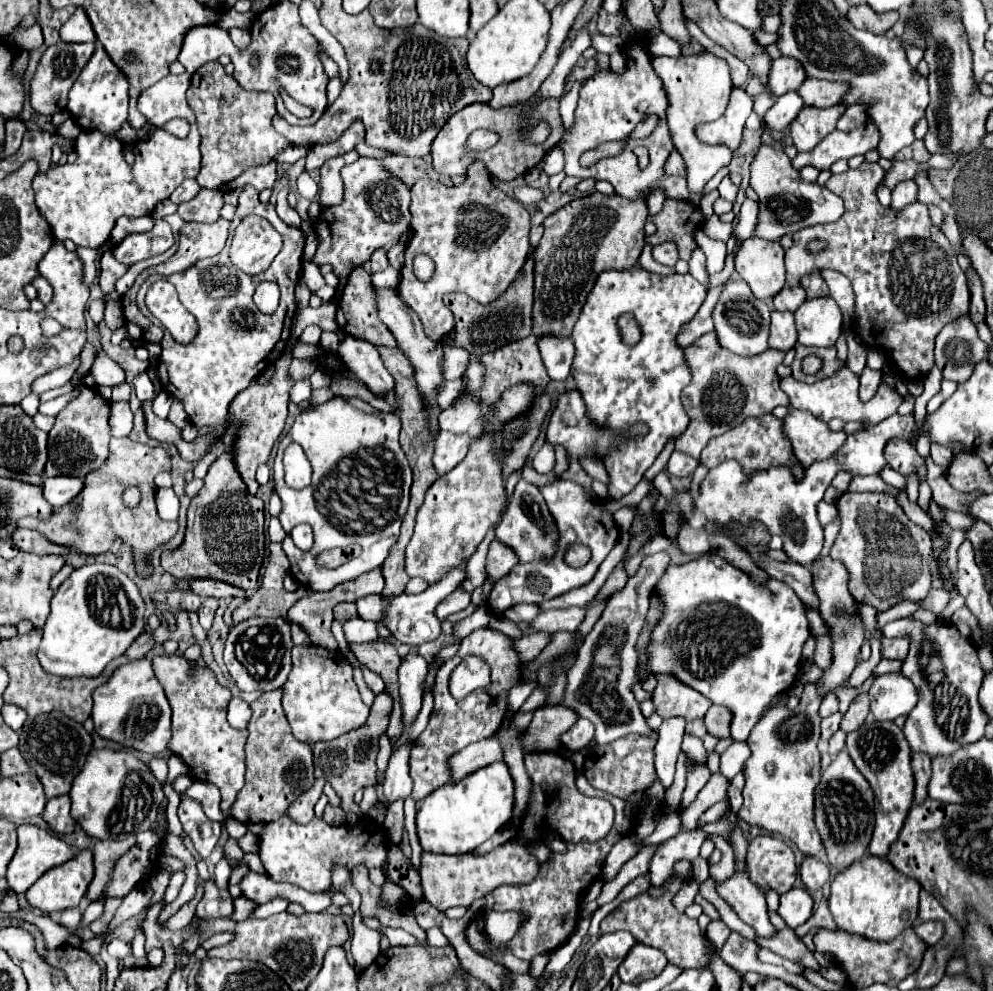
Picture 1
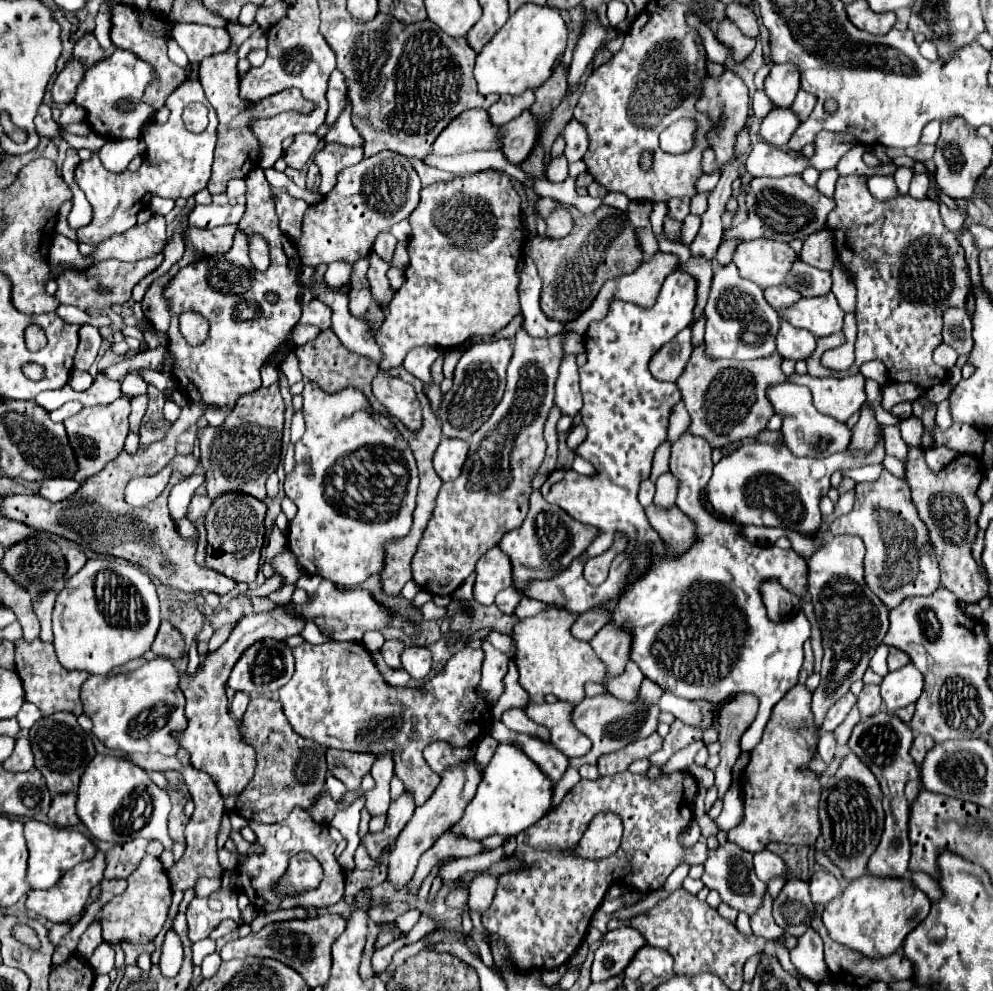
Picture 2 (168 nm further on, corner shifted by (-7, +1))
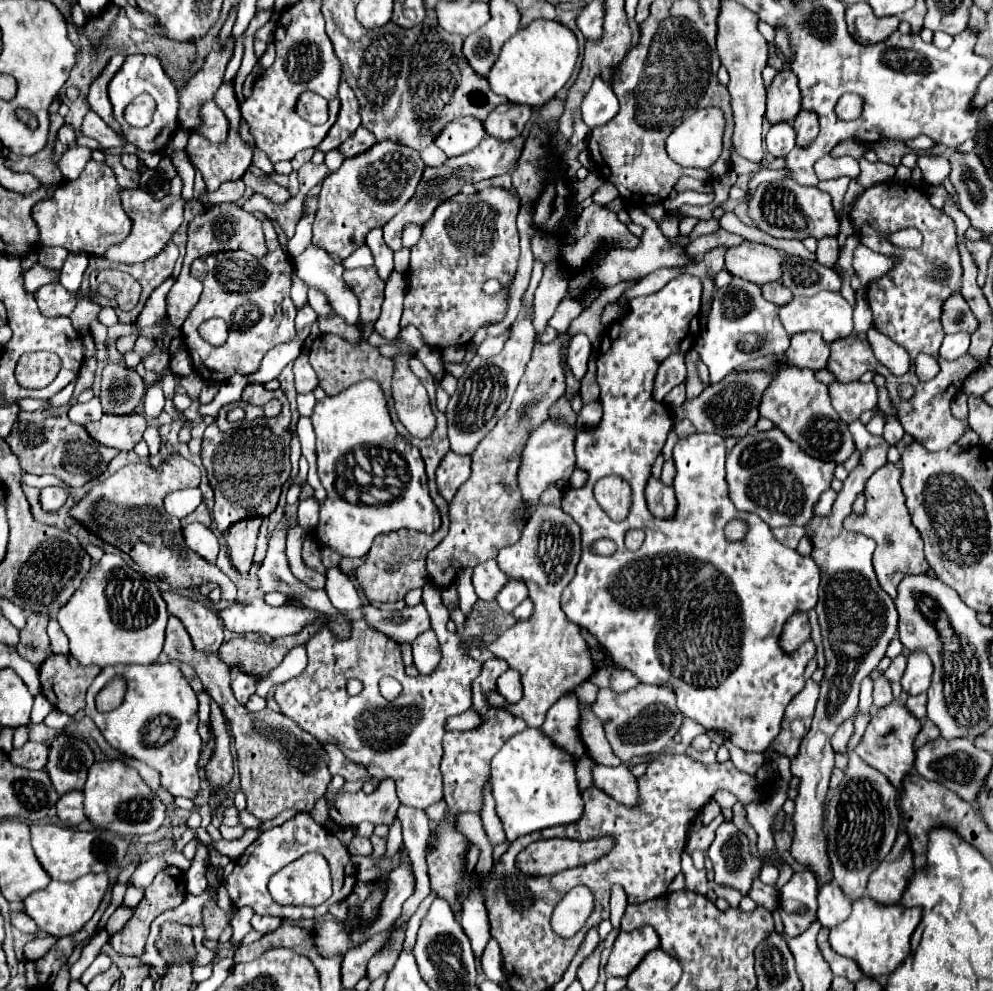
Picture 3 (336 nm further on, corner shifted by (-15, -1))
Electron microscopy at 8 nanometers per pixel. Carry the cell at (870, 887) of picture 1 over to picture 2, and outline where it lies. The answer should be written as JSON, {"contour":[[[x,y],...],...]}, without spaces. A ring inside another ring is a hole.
{"contour":[[[866,871],[860,881],[846,885],[844,893],[826,905],[822,921],[834,941],[856,949],[866,957],[880,959],[902,947],[904,937],[908,937],[914,925],[920,925],[928,913],[930,899],[912,883],[910,877],[904,881],[876,881],[876,877],[868,877]]]}

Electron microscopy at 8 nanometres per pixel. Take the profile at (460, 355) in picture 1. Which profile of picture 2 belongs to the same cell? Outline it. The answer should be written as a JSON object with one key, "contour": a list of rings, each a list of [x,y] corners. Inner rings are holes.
{"contour":[[[452,347],[452,349],[444,351],[444,377],[446,379],[452,379],[454,367],[458,363],[458,359],[460,359],[460,353],[464,353],[464,347]]]}

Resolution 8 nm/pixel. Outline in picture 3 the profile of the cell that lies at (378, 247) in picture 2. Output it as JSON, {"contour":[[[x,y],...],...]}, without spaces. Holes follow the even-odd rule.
{"contour":[[[484,137],[482,143],[468,151],[466,155],[458,155],[458,157],[452,157],[452,159],[446,159],[440,167],[426,167],[424,169],[424,175],[416,187],[416,195],[404,205],[404,209],[400,213],[396,213],[386,225],[384,225],[384,241],[386,245],[392,249],[392,251],[398,251],[402,247],[402,231],[406,225],[410,223],[416,223],[416,225],[424,225],[426,219],[430,219],[432,211],[444,201],[444,199],[450,199],[454,193],[458,195],[460,193],[460,187],[464,183],[464,179],[492,179],[496,175],[502,175],[506,171],[510,171],[520,153],[522,153],[522,145],[524,145],[524,137],[518,137],[518,139],[512,139],[512,141],[498,141],[494,137]]]}

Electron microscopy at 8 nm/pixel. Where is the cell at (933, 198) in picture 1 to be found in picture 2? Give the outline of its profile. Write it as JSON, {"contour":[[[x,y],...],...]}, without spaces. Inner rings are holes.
{"contour":[[[940,201],[940,215],[942,215],[944,225],[946,225],[952,233],[956,233],[956,231],[960,229],[960,225],[964,223],[964,219],[966,219],[966,213],[964,213],[964,211],[950,209],[950,207],[948,207],[948,205],[944,205],[942,201]]]}

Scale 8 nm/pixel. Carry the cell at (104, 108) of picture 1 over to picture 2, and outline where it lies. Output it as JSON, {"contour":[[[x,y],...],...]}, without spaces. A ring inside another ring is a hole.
{"contour":[[[116,49],[112,55],[100,59],[96,65],[92,65],[86,75],[84,81],[78,87],[76,99],[74,103],[86,109],[86,121],[92,127],[94,133],[102,135],[104,139],[136,139],[140,137],[140,129],[142,125],[152,117],[150,111],[152,107],[142,103],[142,93],[146,89],[146,85],[152,79],[152,67],[144,61],[140,61],[134,53],[130,51],[120,51]],[[122,101],[126,101],[130,107],[122,109],[118,107]]]}

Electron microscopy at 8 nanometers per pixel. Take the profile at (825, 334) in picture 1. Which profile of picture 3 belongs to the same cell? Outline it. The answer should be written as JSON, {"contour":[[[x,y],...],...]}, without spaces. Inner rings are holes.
{"contour":[[[820,291],[814,297],[792,299],[790,303],[778,309],[778,317],[790,335],[804,333],[804,331],[818,331],[822,333],[826,343],[844,339],[852,333],[852,305],[840,293],[832,293],[832,291]]]}

